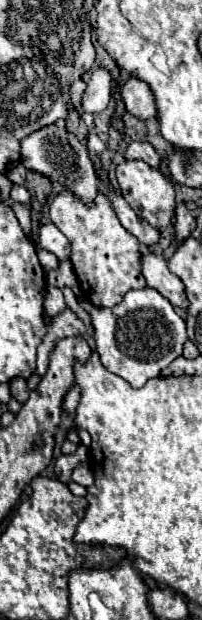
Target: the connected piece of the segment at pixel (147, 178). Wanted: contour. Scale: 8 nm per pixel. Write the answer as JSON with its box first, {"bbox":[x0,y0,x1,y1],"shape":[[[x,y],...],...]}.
{"bbox":[117,161,175,229],"shape":[[[125,161],[117,167],[117,179],[123,199],[129,199],[131,207],[141,219],[145,219],[155,229],[171,227],[175,217],[175,187],[159,169],[153,169],[143,161]]]}

